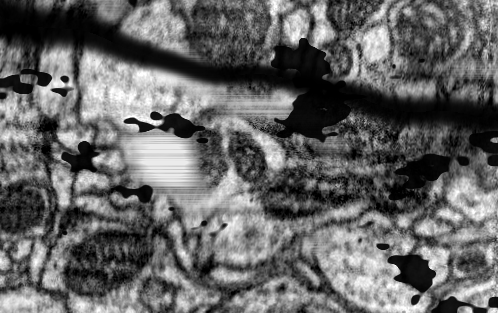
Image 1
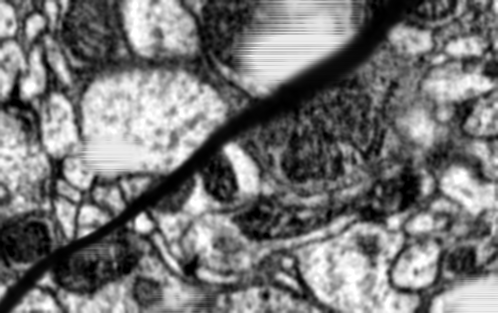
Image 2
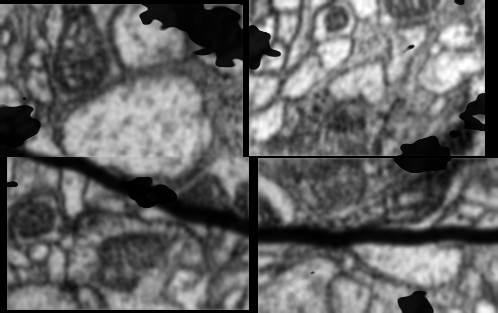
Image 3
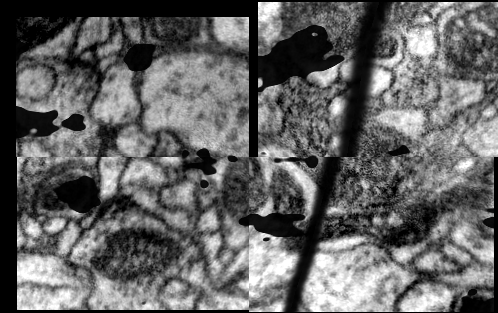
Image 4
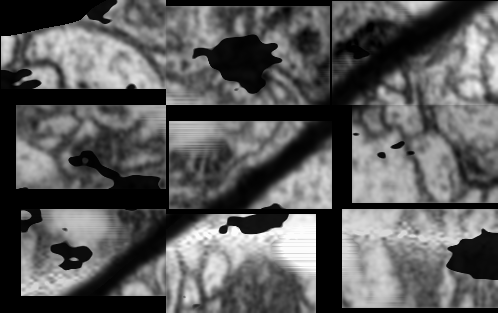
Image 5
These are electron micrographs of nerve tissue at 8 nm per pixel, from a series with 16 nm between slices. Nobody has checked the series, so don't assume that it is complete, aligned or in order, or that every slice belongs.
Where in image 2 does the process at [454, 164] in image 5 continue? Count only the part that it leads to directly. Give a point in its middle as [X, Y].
[60, 136]

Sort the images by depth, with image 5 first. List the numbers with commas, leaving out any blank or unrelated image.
5, 2, 1, 4, 3

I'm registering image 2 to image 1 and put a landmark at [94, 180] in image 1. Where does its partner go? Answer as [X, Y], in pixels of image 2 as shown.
[96, 215]

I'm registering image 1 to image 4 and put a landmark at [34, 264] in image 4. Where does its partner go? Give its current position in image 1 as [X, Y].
[8, 302]

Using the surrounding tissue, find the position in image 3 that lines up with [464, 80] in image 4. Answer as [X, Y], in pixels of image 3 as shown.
[409, 26]

